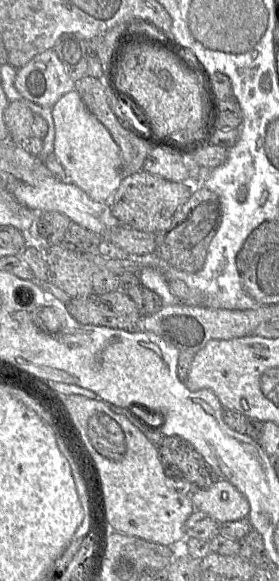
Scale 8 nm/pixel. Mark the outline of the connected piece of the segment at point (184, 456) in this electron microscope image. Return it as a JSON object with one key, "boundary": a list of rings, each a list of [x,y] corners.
{"boundary":[[[164,436],[158,455],[171,488],[179,494],[204,491],[220,479],[205,457],[179,436]]]}

